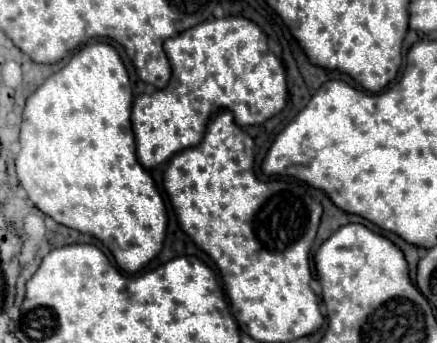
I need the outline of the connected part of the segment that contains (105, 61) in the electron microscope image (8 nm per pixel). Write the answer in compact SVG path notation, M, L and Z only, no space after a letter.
M90 43L82 47L64 69L50 75L28 97L20 131L22 147L16 157L16 173L20 185L42 213L52 217L56 223L98 237L126 273L138 273L160 253L160 221L164 243L168 217L154 179L138 163L130 111L130 79L118 51L108 43Z

